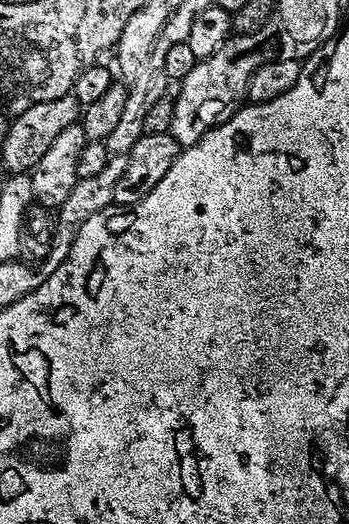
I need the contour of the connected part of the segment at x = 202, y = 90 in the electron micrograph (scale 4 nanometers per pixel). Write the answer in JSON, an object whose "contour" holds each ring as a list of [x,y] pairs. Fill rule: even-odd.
{"contour":[[[236,33],[228,37],[214,55],[196,60],[190,73],[179,80],[180,90],[174,93],[167,133],[181,147],[196,145],[206,130],[228,121],[241,108],[248,95],[250,75],[266,57],[260,50],[264,43],[258,38],[256,33]]]}

